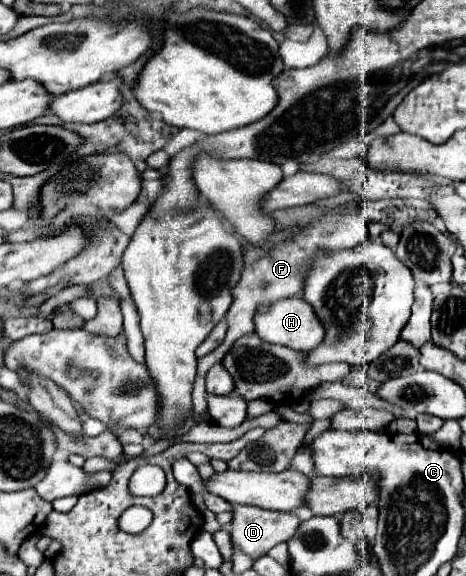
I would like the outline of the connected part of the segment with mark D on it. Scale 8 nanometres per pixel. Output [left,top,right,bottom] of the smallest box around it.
[230,505,300,559]

